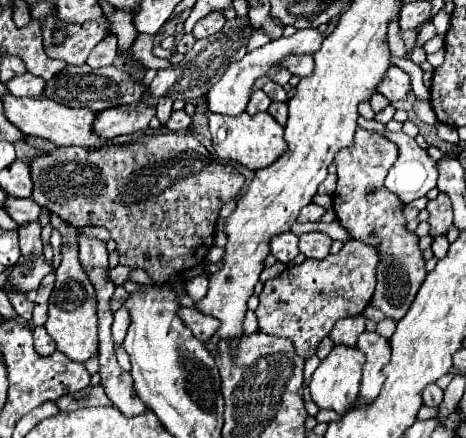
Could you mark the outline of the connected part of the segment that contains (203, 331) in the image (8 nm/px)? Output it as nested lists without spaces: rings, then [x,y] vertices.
[[[184,307],[184,309],[180,311],[180,317],[182,317],[182,321],[192,329],[194,337],[200,339],[200,341],[212,339],[212,335],[216,335],[216,331],[218,331],[218,327],[220,327],[218,319],[214,319],[214,317],[210,317],[210,315],[202,315],[202,313],[196,311],[196,309]]]

